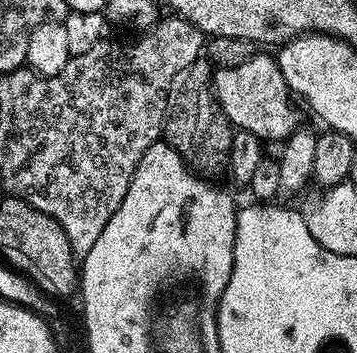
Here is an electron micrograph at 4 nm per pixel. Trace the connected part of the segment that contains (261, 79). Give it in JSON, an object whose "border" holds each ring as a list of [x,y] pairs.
{"border":[[[255,53],[241,65],[218,68],[213,75],[213,90],[215,100],[221,105],[225,117],[229,120],[236,118],[235,111],[239,111],[243,119],[249,118],[251,111],[255,111],[253,130],[260,140],[282,141],[300,126],[301,119],[295,112],[294,105],[291,104],[293,92],[287,88],[287,82],[279,68],[278,58],[274,54]]]}

